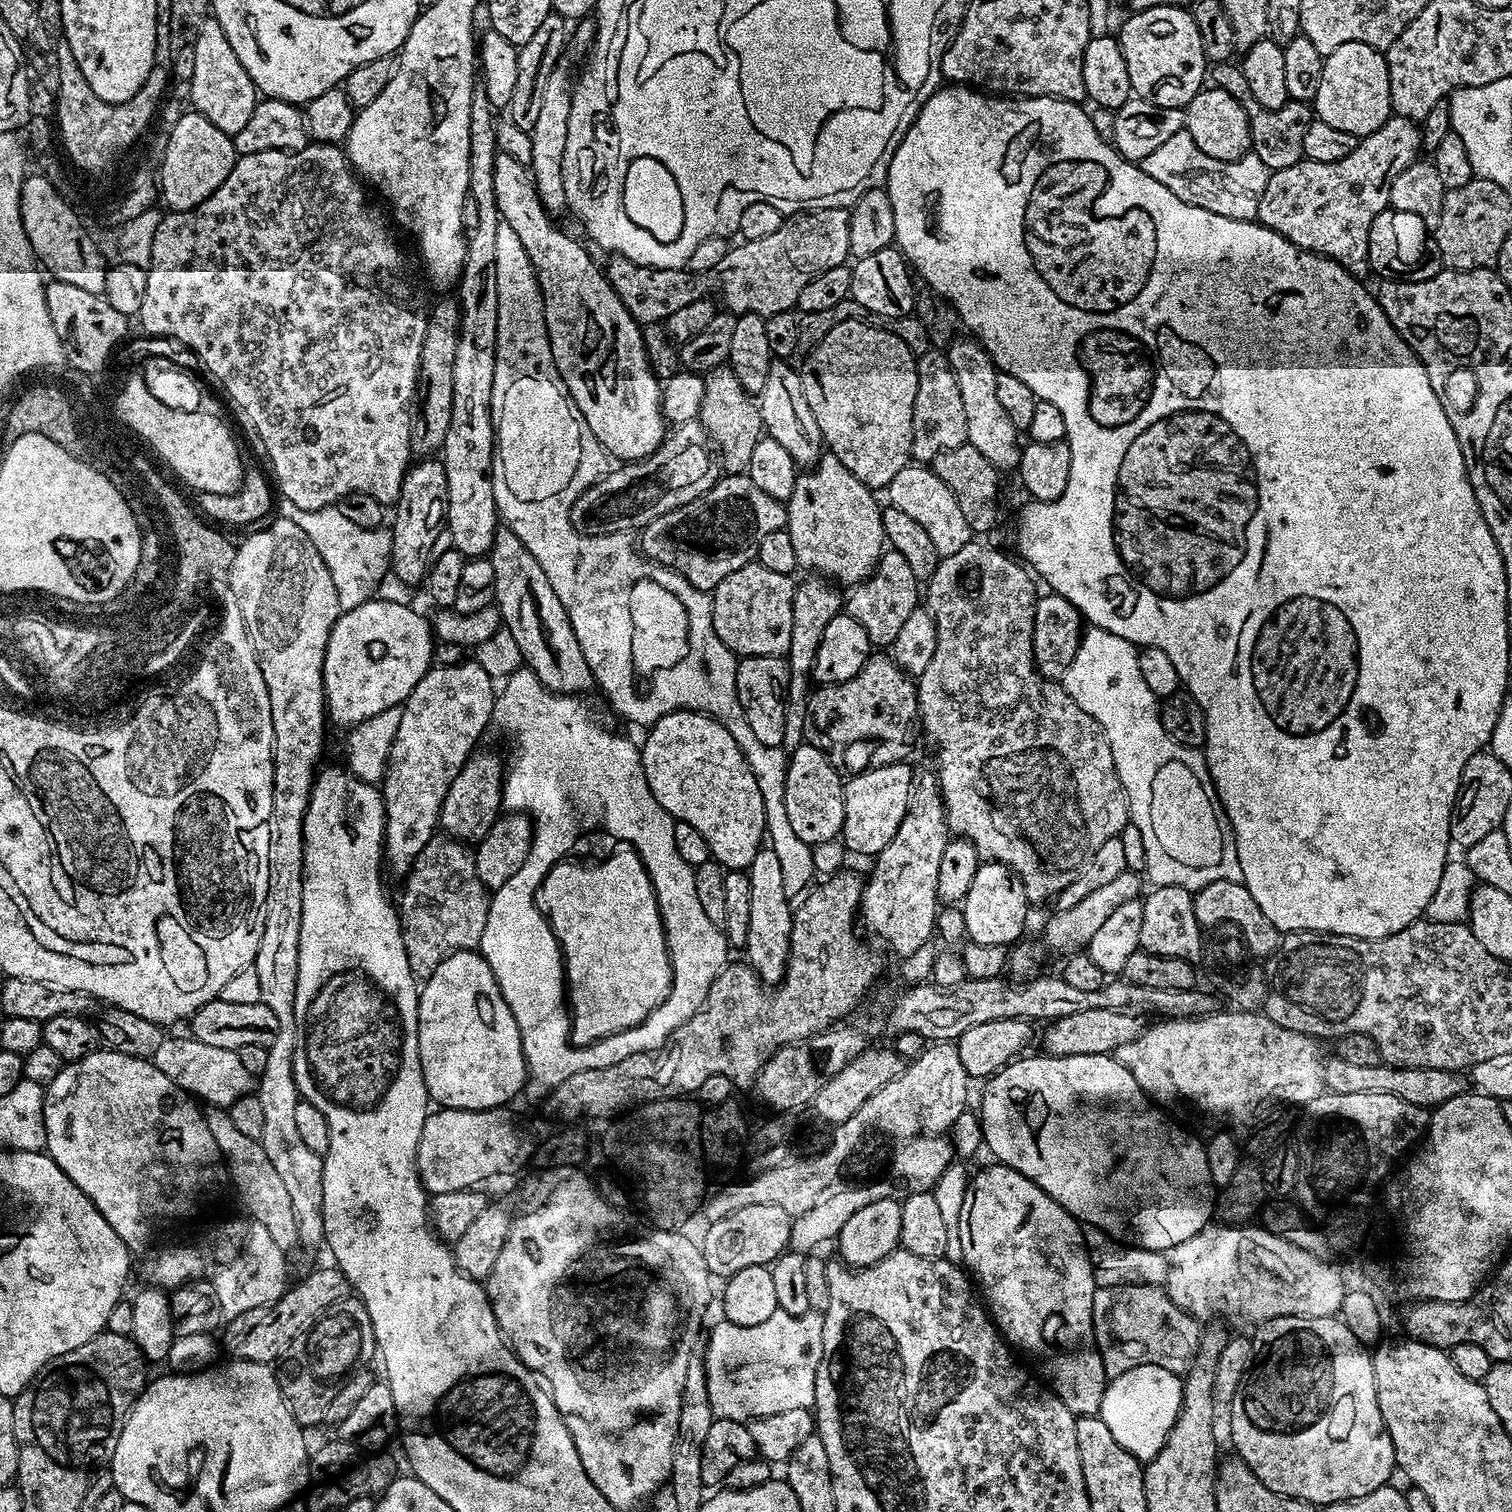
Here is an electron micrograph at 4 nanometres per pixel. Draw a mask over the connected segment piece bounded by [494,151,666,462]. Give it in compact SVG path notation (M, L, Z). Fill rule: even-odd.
M497 151L494 158L494 195L502 223L516 231L522 246L526 246L526 254L530 254L530 262L536 271L536 281L540 283L540 293L544 299L544 321L554 366L582 418L586 418L586 426L590 426L605 453L609 457L617 456L617 461L641 460L654 454L665 438L666 421L662 411L662 384L648 361L641 325L626 310L601 265L591 260L585 245L556 228L552 221L555 219L538 198L529 165L518 162L510 154Z

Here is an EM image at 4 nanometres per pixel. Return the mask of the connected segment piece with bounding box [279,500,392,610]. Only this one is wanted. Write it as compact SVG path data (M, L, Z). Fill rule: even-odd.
M284 500L281 505L279 515L294 522L294 526L302 526L318 554L322 554L322 562L326 562L326 570L330 570L330 578L334 578L334 590L338 590L341 609L357 608L376 596L378 582L389 575L392 563L392 534L387 527L357 526L336 506L302 510L302 506L294 506L289 500Z

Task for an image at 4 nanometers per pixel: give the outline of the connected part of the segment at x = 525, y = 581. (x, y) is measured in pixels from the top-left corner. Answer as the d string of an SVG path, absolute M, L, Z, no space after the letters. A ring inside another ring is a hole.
M497 527L492 543L490 559L494 566L494 604L500 609L503 627L514 636L521 650L523 663L542 682L544 688L565 694L588 694L594 681L590 666L586 666L586 654L578 646L578 634L570 626L566 606L554 594L546 570L538 566L538 558L526 550L526 546L514 530Z

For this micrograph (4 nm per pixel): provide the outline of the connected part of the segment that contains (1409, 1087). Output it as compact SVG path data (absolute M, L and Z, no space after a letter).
M1333 1055L1323 1061L1324 1086L1329 1092L1338 1094L1394 1094L1419 1108L1435 1109L1450 1098L1463 1096L1469 1091L1470 1084L1463 1071L1451 1072L1437 1068L1393 1068L1391 1064L1378 1066L1353 1066L1351 1062L1342 1062L1342 1058Z

